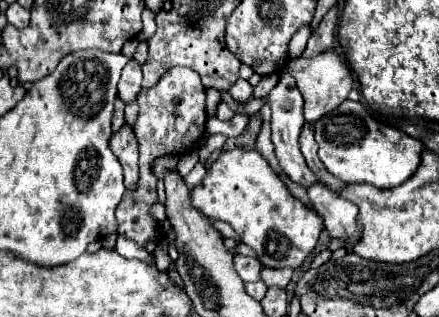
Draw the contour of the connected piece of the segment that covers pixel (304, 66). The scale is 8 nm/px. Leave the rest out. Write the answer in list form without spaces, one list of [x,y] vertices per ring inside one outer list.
[[[329,48],[317,56],[311,58],[299,58],[299,60],[289,60],[287,68],[285,68],[295,80],[297,80],[297,88],[303,94],[305,106],[303,106],[303,116],[307,122],[315,122],[319,120],[325,112],[329,112],[329,108],[337,108],[337,104],[341,104],[341,100],[347,98],[347,94],[353,88],[353,78],[349,68],[345,66],[345,62],[341,60],[341,56]]]

